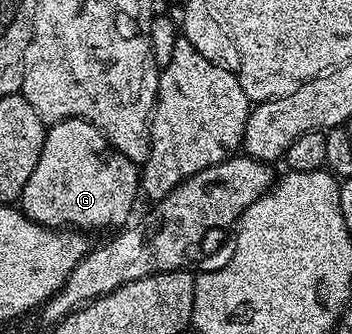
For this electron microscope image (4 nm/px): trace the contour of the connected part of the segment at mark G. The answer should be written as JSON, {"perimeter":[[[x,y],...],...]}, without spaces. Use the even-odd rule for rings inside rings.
{"perimeter":[[[72,117],[52,122],[46,128],[39,163],[35,163],[35,171],[31,171],[27,187],[23,187],[19,208],[31,221],[40,225],[72,227],[77,231],[116,230],[130,220],[128,217],[133,213],[133,204],[137,197],[139,198],[139,169],[135,162],[120,153],[90,121],[84,121],[82,117]]]}

